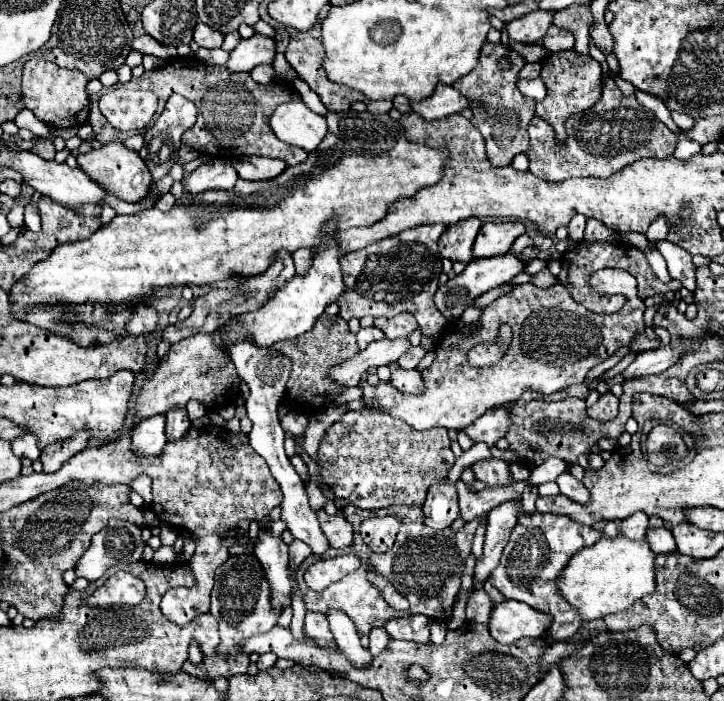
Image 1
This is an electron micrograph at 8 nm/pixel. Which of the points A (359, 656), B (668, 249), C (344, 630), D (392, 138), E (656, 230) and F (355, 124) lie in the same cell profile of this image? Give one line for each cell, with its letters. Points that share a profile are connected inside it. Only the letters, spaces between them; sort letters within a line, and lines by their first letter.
A C
B
D F
E

